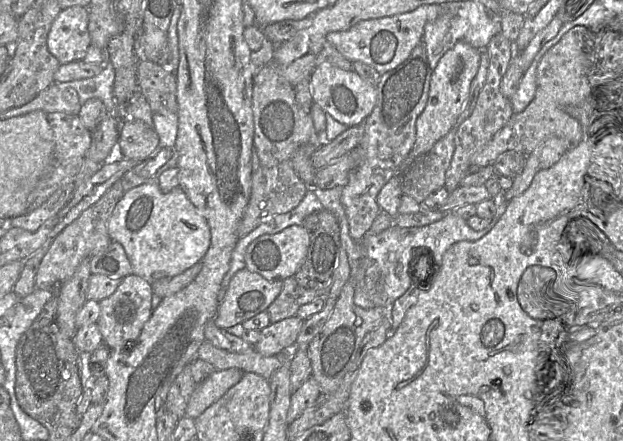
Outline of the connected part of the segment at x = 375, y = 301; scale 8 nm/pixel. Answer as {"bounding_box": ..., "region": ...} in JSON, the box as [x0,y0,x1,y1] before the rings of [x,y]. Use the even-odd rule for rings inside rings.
{"bounding_box":[314,188,496,309],"region":[[[314,188],[314,190],[324,209],[333,213],[338,219],[341,228],[340,249],[346,250],[350,263],[350,277],[354,286],[354,303],[364,309],[389,308],[397,298],[408,290],[412,282],[417,280],[416,272],[422,274],[421,268],[423,266],[427,267],[431,263],[433,270],[438,269],[444,253],[453,244],[459,241],[478,240],[496,224],[495,220],[491,220],[486,228],[477,231],[470,228],[466,220],[457,216],[456,213],[449,213],[439,221],[421,227],[400,227],[394,223],[383,232],[368,238],[363,237],[360,243],[356,243],[350,236],[347,216],[341,200],[342,188]],[[422,257],[424,258],[423,266],[417,264]]]}

